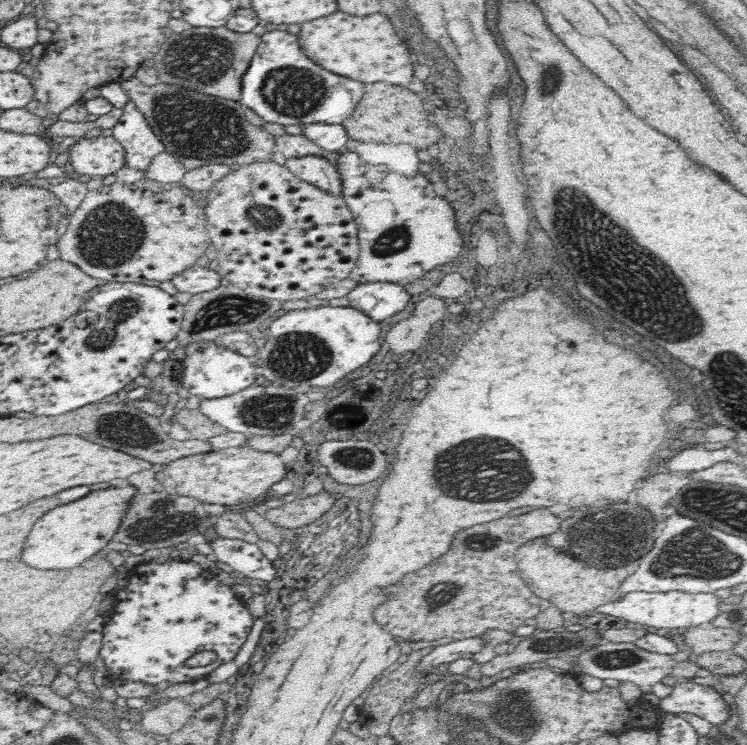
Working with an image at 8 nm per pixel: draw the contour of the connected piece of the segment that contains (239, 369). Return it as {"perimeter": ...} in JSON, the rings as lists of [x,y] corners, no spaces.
{"perimeter":[[[215,342],[190,344],[186,346],[185,351],[186,359],[179,364],[177,377],[180,386],[186,387],[190,394],[200,399],[230,396],[250,387],[255,381],[255,364],[252,364],[250,359],[226,348],[218,347]]]}

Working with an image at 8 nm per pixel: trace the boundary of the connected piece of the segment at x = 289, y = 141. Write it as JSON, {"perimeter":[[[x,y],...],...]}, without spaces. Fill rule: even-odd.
{"perimeter":[[[289,133],[275,140],[275,150],[278,150],[286,158],[304,158],[304,156],[319,156],[325,158],[330,164],[337,165],[338,152],[328,151],[314,144],[312,140],[302,136],[290,136]]]}

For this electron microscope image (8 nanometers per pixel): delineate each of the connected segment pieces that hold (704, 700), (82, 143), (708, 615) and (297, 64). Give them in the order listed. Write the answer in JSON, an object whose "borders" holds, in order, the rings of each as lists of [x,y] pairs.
{"borders":[[[[687,681],[672,685],[668,696],[660,699],[659,707],[668,713],[687,712],[696,714],[719,728],[728,718],[728,708],[715,687],[702,686]]],[[[111,136],[79,137],[67,150],[70,174],[103,176],[116,173],[124,166],[123,146]]],[[[671,591],[664,593],[634,592],[622,597],[622,600],[614,600],[604,606],[599,606],[590,611],[595,621],[596,618],[608,615],[623,619],[623,622],[634,622],[652,628],[692,628],[709,625],[719,615],[721,600],[713,593],[686,593],[682,591]]],[[[269,31],[261,37],[256,54],[242,76],[241,104],[270,124],[296,126],[322,122],[342,125],[364,96],[364,84],[318,68],[300,50],[298,42],[298,37],[288,31]]]]}

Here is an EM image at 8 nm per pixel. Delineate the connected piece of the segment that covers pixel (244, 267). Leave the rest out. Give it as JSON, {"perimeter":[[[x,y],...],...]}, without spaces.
{"perimeter":[[[275,161],[266,163],[252,163],[248,165],[240,165],[240,169],[231,171],[228,176],[224,176],[222,180],[218,180],[218,186],[214,190],[208,191],[209,197],[207,206],[205,207],[206,228],[211,240],[217,250],[218,265],[216,272],[221,277],[226,278],[232,285],[245,290],[248,294],[261,298],[275,299],[282,302],[300,299],[314,298],[318,292],[329,288],[334,284],[338,284],[340,280],[348,278],[350,272],[357,264],[359,257],[359,242],[357,239],[358,225],[346,206],[343,196],[332,196],[324,192],[320,188],[316,188],[313,184],[308,184],[304,180],[300,180],[294,173],[290,172],[285,165],[280,165]]]}

